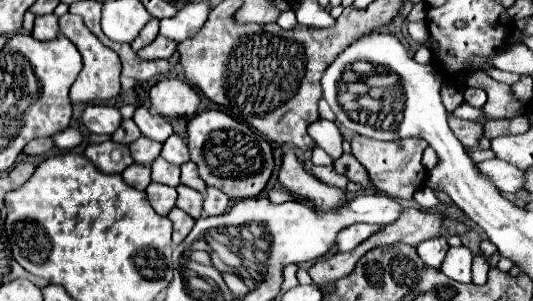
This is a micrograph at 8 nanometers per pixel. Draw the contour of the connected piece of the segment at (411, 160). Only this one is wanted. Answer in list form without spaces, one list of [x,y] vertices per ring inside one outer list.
[[[355,136],[351,140],[351,150],[355,158],[363,164],[369,178],[373,180],[375,188],[403,200],[411,200],[413,192],[423,184],[427,172],[421,164],[421,154],[427,148],[427,142],[421,138],[407,138],[407,140],[393,140],[393,142],[379,142],[365,136]]]

